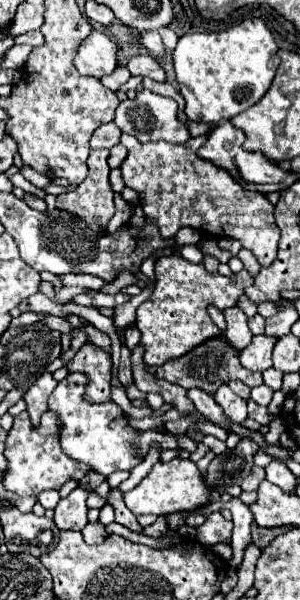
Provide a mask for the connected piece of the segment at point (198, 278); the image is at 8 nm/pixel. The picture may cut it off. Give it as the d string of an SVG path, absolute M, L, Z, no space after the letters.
M180 253L160 257L156 261L156 287L150 299L144 301L136 311L136 327L142 333L140 345L144 347L144 363L160 367L164 361L176 359L194 345L200 345L200 341L222 333L206 313L206 305L212 303L222 311L234 307L238 297L248 285L252 285L252 281L254 279L244 269L236 275L236 281L232 281L222 275L206 273L202 263L190 263Z

